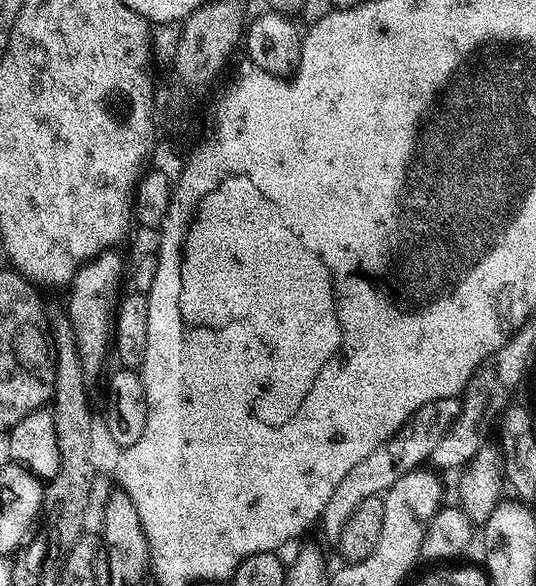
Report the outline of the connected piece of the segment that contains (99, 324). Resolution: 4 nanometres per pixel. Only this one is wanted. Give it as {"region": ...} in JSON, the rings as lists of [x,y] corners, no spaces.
{"region":[[[106,250],[88,260],[75,271],[71,279],[65,307],[69,314],[69,322],[73,326],[73,334],[77,338],[77,350],[84,369],[99,368],[109,356],[113,344],[113,313],[120,299],[119,283],[124,283],[123,260],[118,251]]]}

